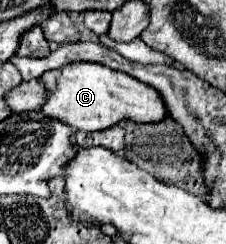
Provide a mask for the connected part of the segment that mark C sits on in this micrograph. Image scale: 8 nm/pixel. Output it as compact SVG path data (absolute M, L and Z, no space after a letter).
M70 62L62 70L48 70L40 76L46 88L46 102L42 104L42 114L60 120L76 130L94 132L110 128L122 120L134 122L160 122L166 116L166 106L162 96L148 84L134 80L122 72L114 72L102 64L94 62Z

